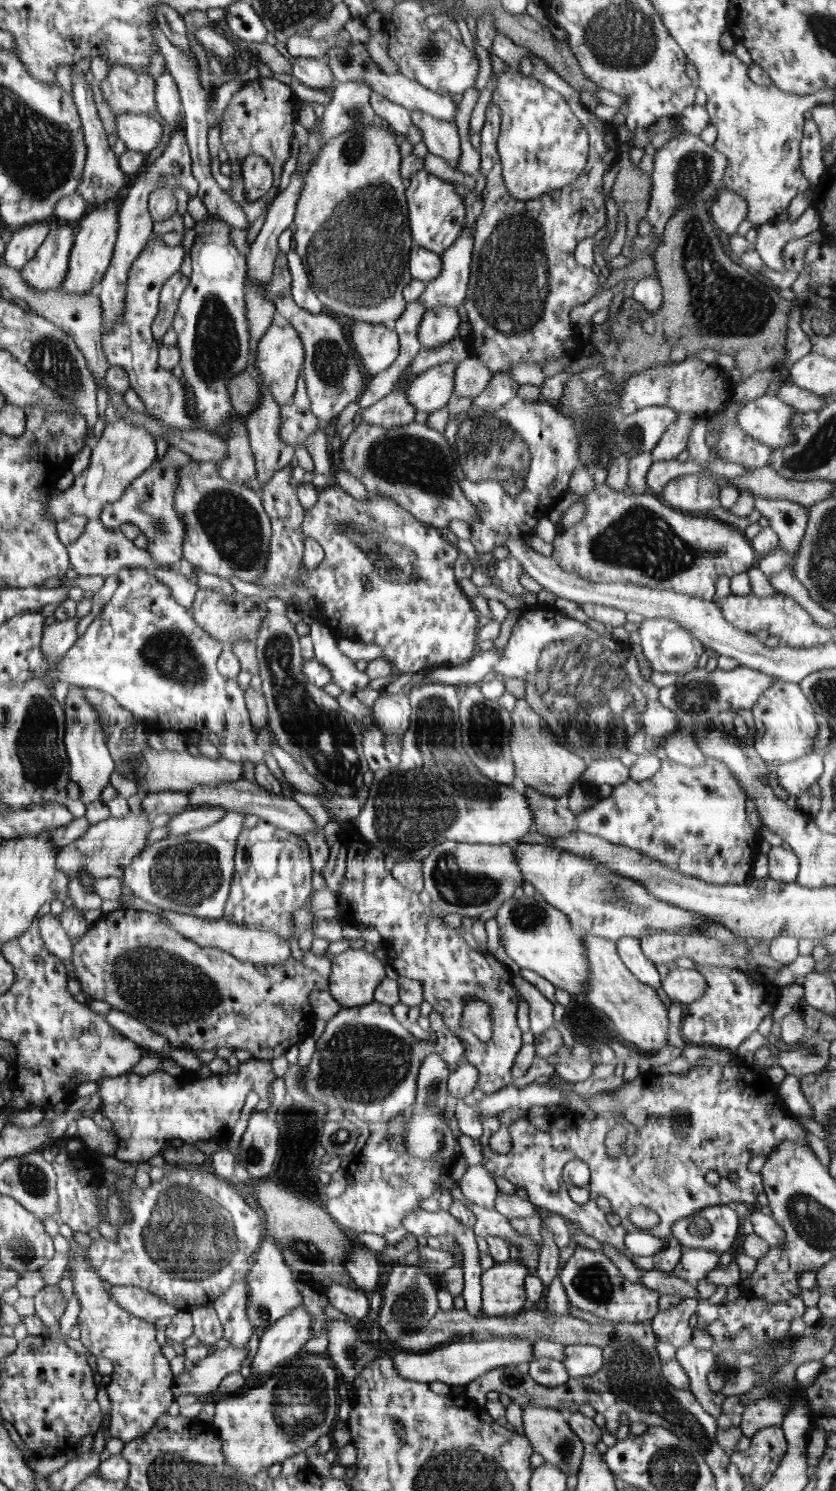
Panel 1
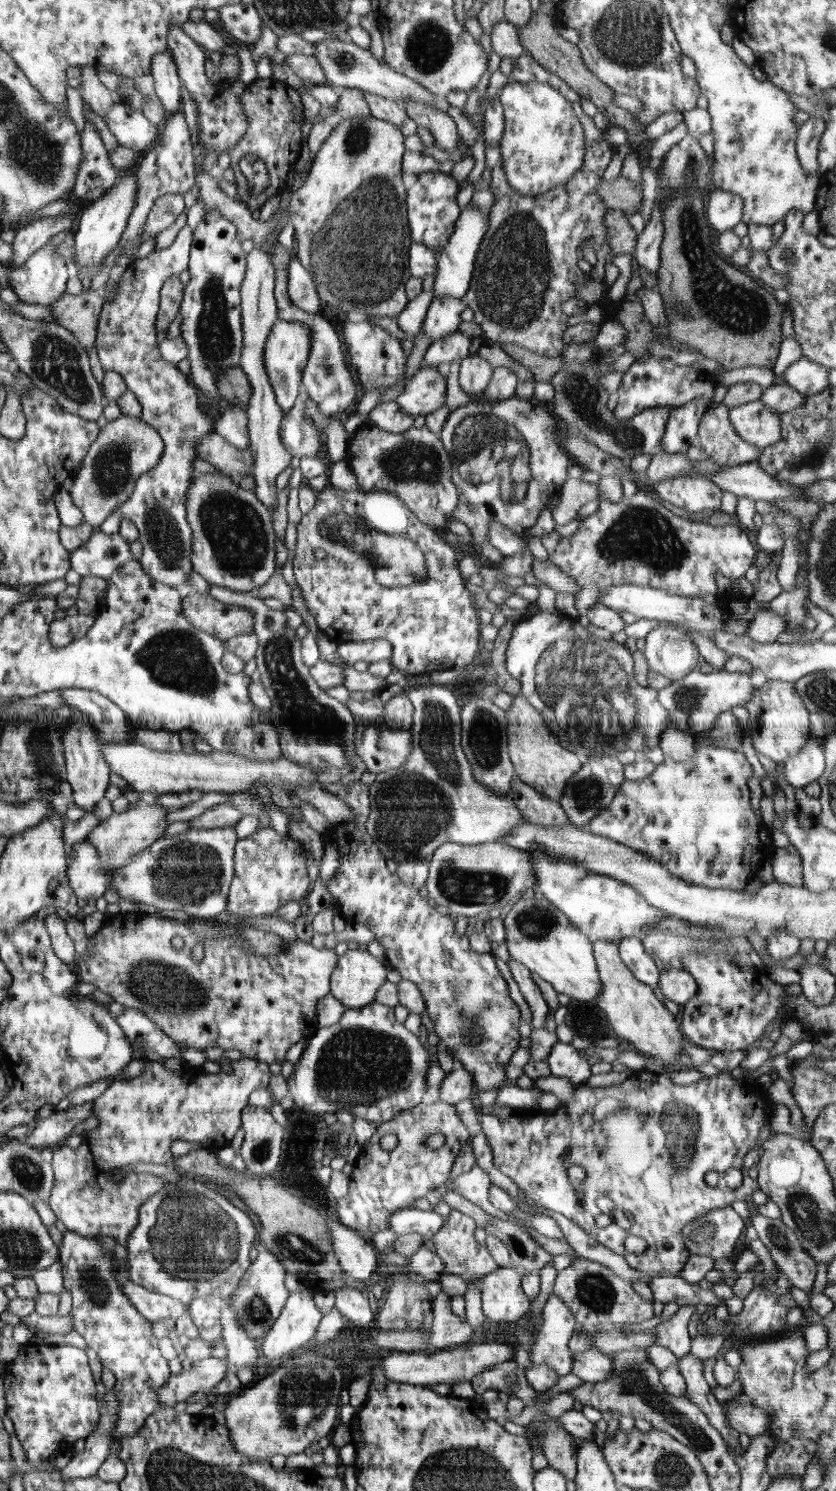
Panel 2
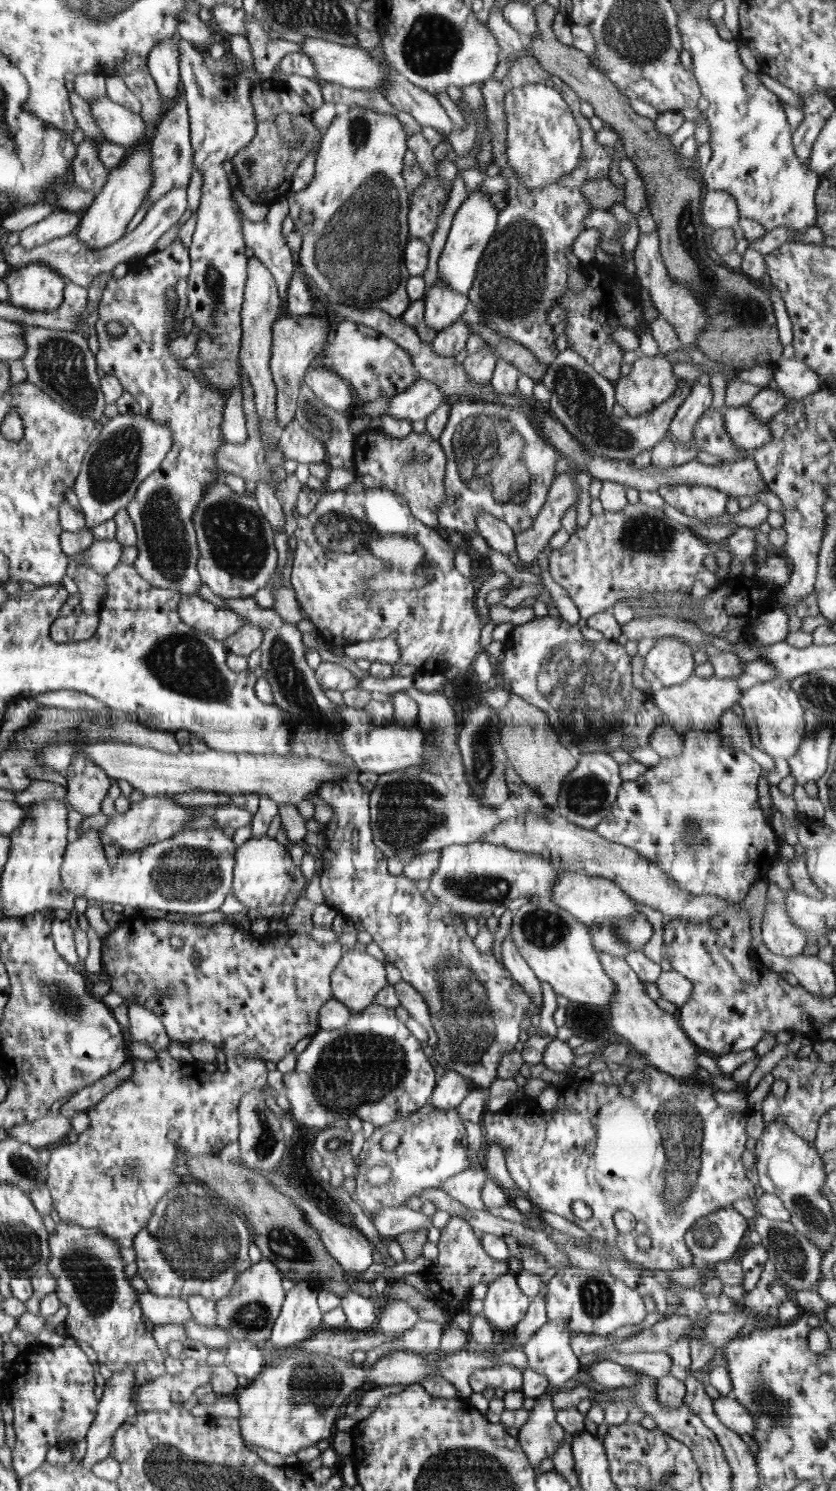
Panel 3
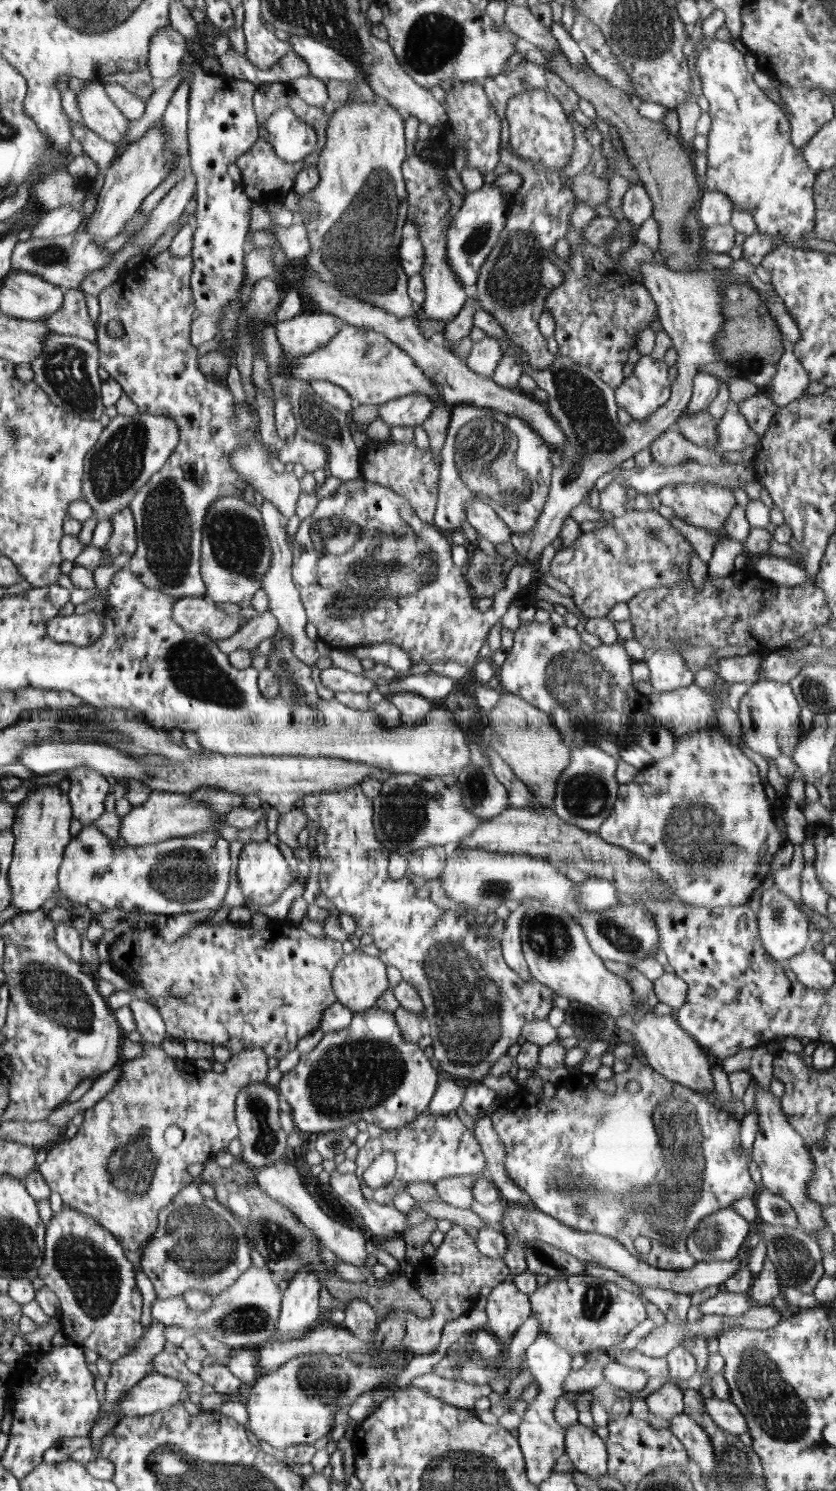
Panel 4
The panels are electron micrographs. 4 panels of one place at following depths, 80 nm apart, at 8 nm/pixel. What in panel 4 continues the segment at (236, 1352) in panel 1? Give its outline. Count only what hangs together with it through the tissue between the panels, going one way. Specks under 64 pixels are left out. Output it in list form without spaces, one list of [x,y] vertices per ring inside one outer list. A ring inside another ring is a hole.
[[[158,1373],[148,1374],[120,1399],[120,1420],[128,1416],[147,1416],[163,1409],[170,1409],[174,1404],[183,1403],[189,1396],[186,1389],[188,1384],[182,1380]]]

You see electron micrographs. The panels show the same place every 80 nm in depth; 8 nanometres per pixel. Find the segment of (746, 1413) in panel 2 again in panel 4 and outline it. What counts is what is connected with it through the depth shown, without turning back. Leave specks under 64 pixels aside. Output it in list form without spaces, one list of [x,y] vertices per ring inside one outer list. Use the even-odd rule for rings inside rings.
[[[715,1397],[704,1399],[704,1408],[718,1428],[722,1428],[722,1430],[735,1436],[748,1433],[744,1416],[740,1414],[730,1399],[720,1400]]]

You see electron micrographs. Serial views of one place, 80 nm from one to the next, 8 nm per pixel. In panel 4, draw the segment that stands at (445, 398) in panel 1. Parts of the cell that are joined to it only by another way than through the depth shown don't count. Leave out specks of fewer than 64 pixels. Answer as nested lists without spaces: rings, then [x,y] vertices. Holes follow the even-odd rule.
[[[410,394],[396,398],[380,406],[379,416],[390,428],[404,426],[415,429],[422,425],[432,414],[434,402],[426,394]]]

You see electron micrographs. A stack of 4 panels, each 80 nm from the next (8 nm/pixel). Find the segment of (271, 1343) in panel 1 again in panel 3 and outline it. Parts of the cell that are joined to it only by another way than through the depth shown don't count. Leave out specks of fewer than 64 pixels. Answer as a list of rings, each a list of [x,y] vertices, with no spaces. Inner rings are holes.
[[[307,1280],[296,1281],[296,1285],[285,1292],[279,1317],[269,1338],[272,1348],[294,1347],[321,1329],[323,1312],[317,1294]]]

